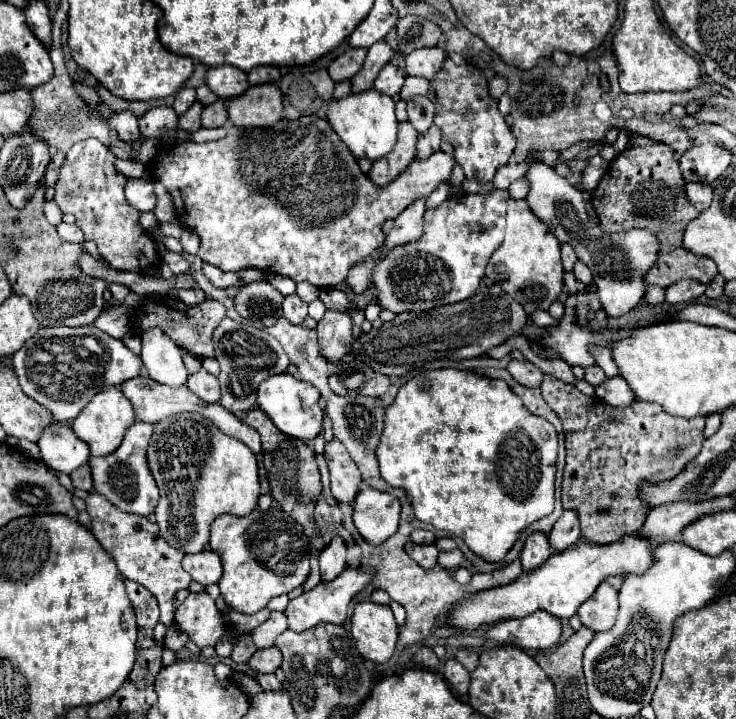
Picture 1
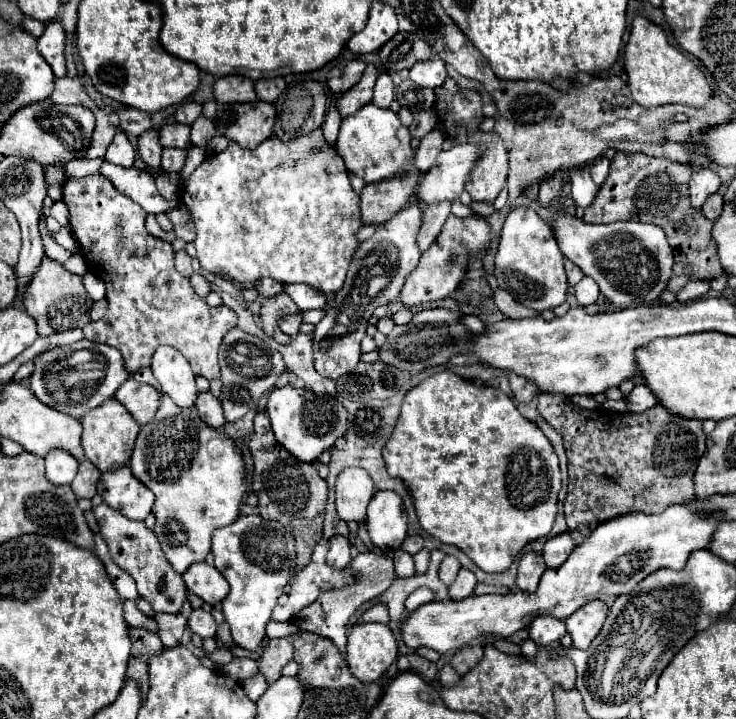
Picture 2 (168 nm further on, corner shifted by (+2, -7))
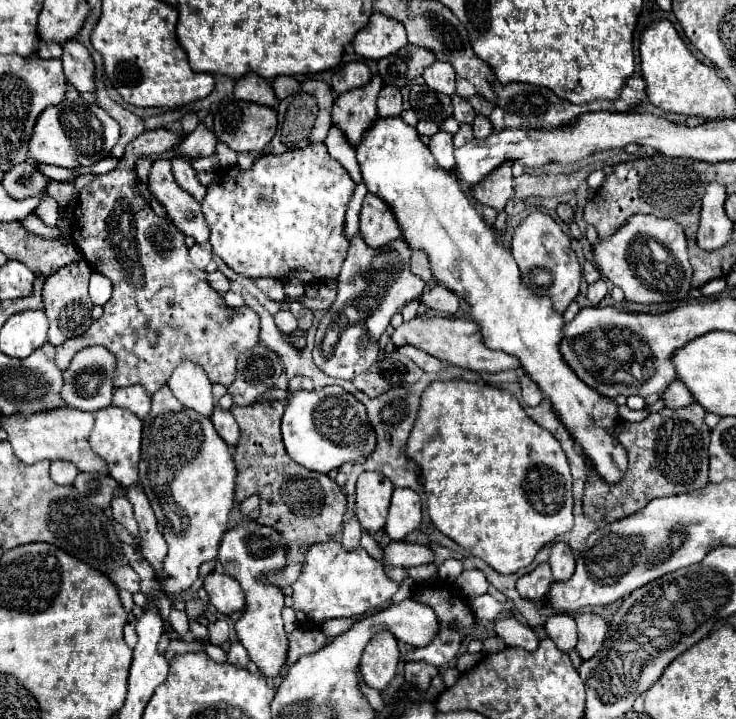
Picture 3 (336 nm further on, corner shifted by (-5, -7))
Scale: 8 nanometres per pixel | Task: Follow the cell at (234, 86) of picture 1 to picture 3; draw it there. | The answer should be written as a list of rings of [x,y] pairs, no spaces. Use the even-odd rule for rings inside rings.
[[[247,73],[245,77],[241,77],[235,85],[235,97],[243,99],[243,101],[251,101],[257,105],[265,105],[265,107],[275,107],[277,105],[277,95],[273,93],[273,87],[269,81],[265,81],[263,77],[257,77],[255,73]]]

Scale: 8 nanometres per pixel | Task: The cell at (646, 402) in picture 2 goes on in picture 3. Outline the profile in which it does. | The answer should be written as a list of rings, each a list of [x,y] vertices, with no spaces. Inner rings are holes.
[[[675,381],[671,389],[661,395],[661,399],[667,403],[667,407],[689,407],[691,403],[695,403],[693,395],[689,395],[689,391],[681,381]]]

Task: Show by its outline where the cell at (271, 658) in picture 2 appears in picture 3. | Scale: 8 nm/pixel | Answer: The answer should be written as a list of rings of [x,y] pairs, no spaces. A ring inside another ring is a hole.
[[[299,627],[289,635],[289,657],[287,657],[287,665],[293,665],[301,655],[309,655],[315,653],[317,649],[321,649],[327,643],[325,633],[319,627]]]

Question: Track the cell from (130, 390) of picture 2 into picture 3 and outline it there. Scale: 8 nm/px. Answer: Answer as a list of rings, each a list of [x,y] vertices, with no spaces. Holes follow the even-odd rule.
[[[141,385],[121,387],[121,389],[115,389],[115,393],[113,393],[113,405],[129,409],[139,419],[145,419],[145,415],[149,413],[149,407],[151,407],[151,397],[147,395],[147,391]]]

